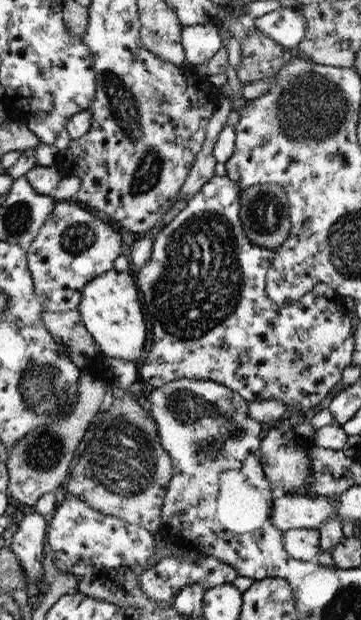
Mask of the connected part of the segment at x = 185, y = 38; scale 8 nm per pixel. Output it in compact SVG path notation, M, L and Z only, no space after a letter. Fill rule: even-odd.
M221 23L193 24L182 27L182 47L191 69L193 66L207 65L211 57L225 46L225 40L222 37Z

